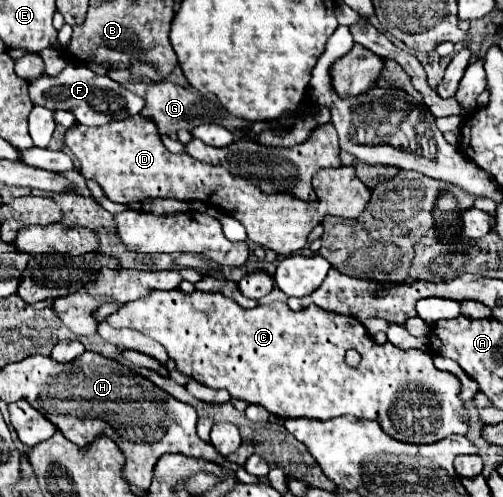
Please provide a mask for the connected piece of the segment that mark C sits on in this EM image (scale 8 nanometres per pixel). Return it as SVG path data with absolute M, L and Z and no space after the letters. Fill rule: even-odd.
M179 288L149 290L147 296L119 308L107 316L105 322L113 328L131 328L157 340L165 346L175 368L185 376L209 388L223 388L231 398L261 404L279 418L331 420L351 414L363 420L377 420L389 436L411 444L433 444L449 434L467 432L467 414L457 396L459 380L451 372L437 370L431 354L415 348L401 350L391 342L377 344L357 318L351 320L351 316L327 312L315 304L299 312L293 312L285 302L271 302L247 310L221 292L193 290L193 294L185 294ZM349 348L361 354L361 364L357 368L345 364L345 350Z

